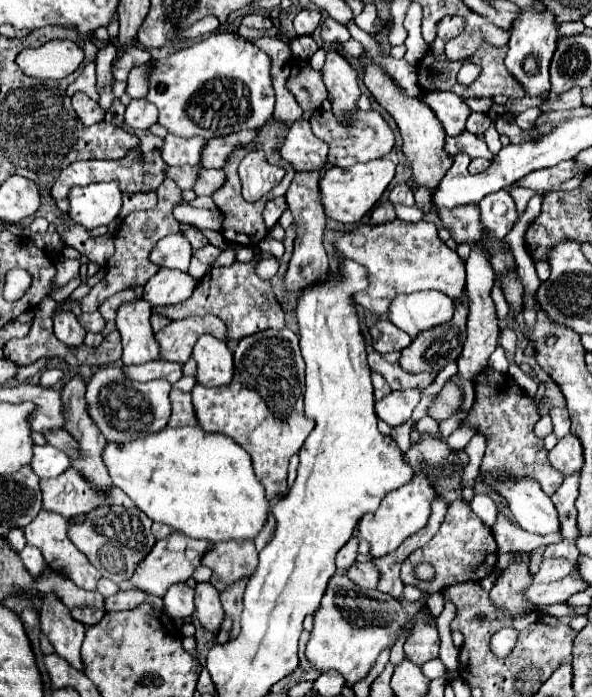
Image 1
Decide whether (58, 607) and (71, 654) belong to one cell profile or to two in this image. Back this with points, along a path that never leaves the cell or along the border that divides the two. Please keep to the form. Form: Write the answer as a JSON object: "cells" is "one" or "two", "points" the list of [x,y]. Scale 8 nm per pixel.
{"cells":"one","points":[[70,631]]}

